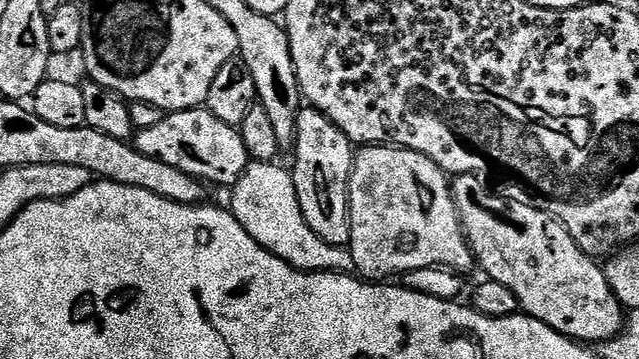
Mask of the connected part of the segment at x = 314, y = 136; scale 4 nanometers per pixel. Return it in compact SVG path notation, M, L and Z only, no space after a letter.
M305 106L296 118L296 142L294 152L296 160L290 163L294 189L298 193L298 205L302 205L302 217L322 241L335 247L348 247L352 242L352 226L348 220L348 182L352 176L352 161L354 158L354 145L328 118L315 111L312 107Z

